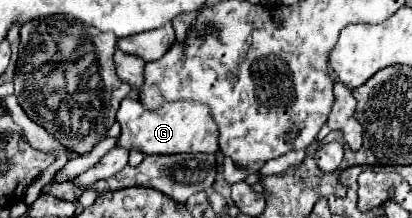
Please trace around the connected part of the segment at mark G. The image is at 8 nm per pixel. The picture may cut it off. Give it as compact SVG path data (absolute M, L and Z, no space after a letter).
M126 97L120 103L116 121L120 123L120 135L116 147L138 149L144 155L174 155L174 153L216 153L218 129L210 115L210 109L202 103L166 103L156 111L148 111L138 99Z

